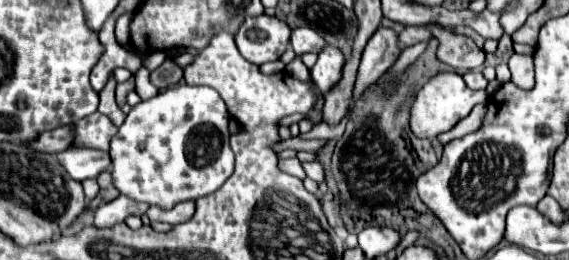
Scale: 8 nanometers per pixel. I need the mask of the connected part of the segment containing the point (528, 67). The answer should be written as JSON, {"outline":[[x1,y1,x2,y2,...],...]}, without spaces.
{"outline":[[512,55,508,61,508,67,512,71,512,83,520,89,529,90,535,84,534,64,532,55]]}

